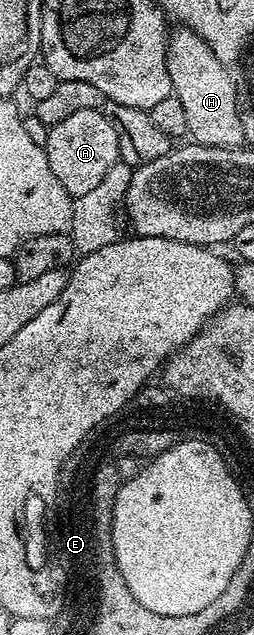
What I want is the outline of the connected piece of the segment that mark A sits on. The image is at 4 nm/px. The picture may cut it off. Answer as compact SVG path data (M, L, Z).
M78 110L78 114L70 114L70 118L51 125L43 149L50 162L50 170L54 170L54 178L62 182L62 190L66 190L73 198L89 193L109 173L112 166L121 163L118 134L114 134L114 126L110 126L107 116L100 110Z

